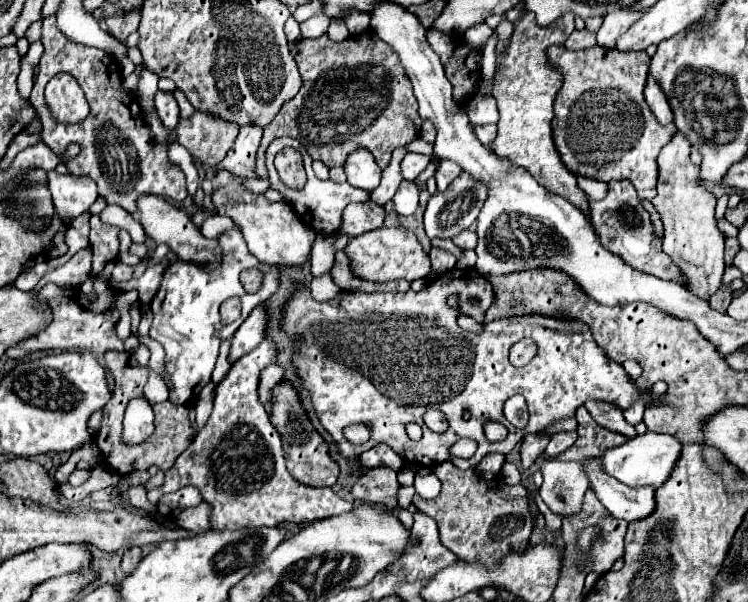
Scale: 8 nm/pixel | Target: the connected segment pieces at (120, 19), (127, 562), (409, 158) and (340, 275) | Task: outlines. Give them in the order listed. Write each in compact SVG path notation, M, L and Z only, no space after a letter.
M134 9L126 15L106 19L110 35L114 35L118 41L124 41L130 33L134 33L138 29L138 23L140 23L140 9Z
M130 547L130 549L126 549L124 559L122 559L122 571L124 571L124 573L130 573L130 571L140 563L140 559L142 559L142 549L140 549L140 547Z
M408 153L402 163L400 163L400 171L402 171L402 177L406 181L414 181L424 169L426 165L430 163L430 157L428 155L418 155L418 153Z
M344 251L336 253L336 261L332 267L332 279L340 289L360 289L362 283L366 283L366 279L354 273L354 269L350 267L350 259Z

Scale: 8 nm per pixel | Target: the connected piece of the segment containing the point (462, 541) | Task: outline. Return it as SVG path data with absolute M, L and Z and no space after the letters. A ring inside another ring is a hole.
M450 461L444 465L434 467L434 475L442 483L442 491L434 499L422 499L420 495L412 497L412 503L418 507L418 511L430 515L438 523L440 541L444 547L448 547L452 553L456 553L464 561L482 561L486 565L496 563L500 557L504 557L510 551L524 551L528 547L530 539L530 501L526 497L528 490L521 484L508 486L500 477L494 481L486 481L482 475L478 475L474 469L460 471Z

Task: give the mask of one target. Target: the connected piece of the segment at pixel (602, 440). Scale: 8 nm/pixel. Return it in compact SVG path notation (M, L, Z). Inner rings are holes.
M580 407L576 411L576 419L578 419L578 441L554 459L559 461L582 461L586 457L588 459L598 457L604 449L610 449L610 447L616 447L616 445L622 445L624 441L628 441L624 435L606 431L604 427L594 423L594 419L586 411L586 407Z

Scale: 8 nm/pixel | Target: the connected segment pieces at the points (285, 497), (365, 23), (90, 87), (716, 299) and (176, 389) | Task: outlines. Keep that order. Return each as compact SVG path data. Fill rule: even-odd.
M264 339L256 349L240 357L228 371L228 375L216 385L214 389L214 409L206 423L206 427L198 433L198 437L188 445L188 449L176 459L176 463L164 471L164 483L152 491L148 491L150 503L156 505L158 499L166 493L174 493L180 487L196 487L204 501L212 507L210 515L210 529L246 529L246 527L276 527L280 523L312 523L318 519L326 519L332 515L340 515L348 509L352 509L350 501L340 499L330 487L310 489L300 485L298 481L292 481L292 475L286 469L284 463L284 449L280 441L280 433L270 423L270 417L266 415L264 407L260 405L256 397L256 381L260 375L260 369L264 365L272 365L276 361L274 343L270 339Z
M352 13L352 17L348 17L348 29L352 35L358 35L366 29L370 29L370 17L366 13Z
M54 15L42 21L40 41L44 45L44 53L40 59L40 75L34 83L30 103L42 119L42 141L58 157L64 155L70 143L78 143L82 147L82 153L66 163L68 171L72 175L90 177L98 185L98 197L102 197L108 205L120 205L128 213L136 213L136 201L142 195L172 197L172 201L182 203L188 197L184 171L180 169L180 165L168 159L168 145L158 145L156 135L150 131L146 119L142 119L136 97L124 93L116 59L102 49L72 45L72 41L64 41L64 37L60 37L56 29ZM56 73L70 73L82 87L90 105L88 117L76 125L64 125L56 121L44 99L44 87Z
M730 287L718 289L718 291L712 295L712 301L708 301L710 307L716 309L716 311L724 311L724 313L726 313L726 309L728 309L728 305L730 305L730 299L732 299L730 293L732 293Z
M230 229L218 237L220 249L224 253L222 267L204 273L204 269L196 265L188 265L184 261L176 261L164 271L162 285L152 301L152 313L154 321L150 327L150 337L162 343L166 357L164 357L164 369L166 377L170 381L170 395L168 401L178 405L184 405L195 401L202 387L212 381L212 371L218 359L218 347L220 339L232 339L236 329L242 325L242 321L250 315L250 311L266 301L276 289L278 289L278 271L272 265L262 265L248 253L248 247L244 245L244 237L240 237L238 229ZM246 269L262 269L264 271L264 295L248 295L240 283L240 273ZM240 297L242 299L242 317L236 319L232 325L220 323L220 305L230 299Z

